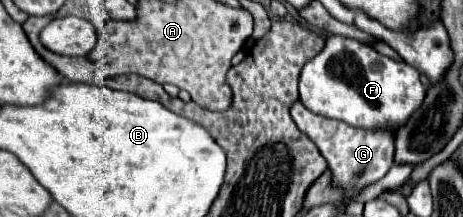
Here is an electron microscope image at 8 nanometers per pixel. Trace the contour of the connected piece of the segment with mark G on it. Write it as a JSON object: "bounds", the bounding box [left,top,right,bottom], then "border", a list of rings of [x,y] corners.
{"bounds":[291,102,395,190],"border":[[[295,102],[291,106],[291,118],[297,124],[301,132],[305,132],[315,146],[319,148],[321,156],[327,160],[331,172],[333,172],[333,184],[341,186],[343,190],[347,188],[363,188],[387,174],[387,170],[393,164],[393,152],[395,152],[395,142],[391,140],[393,136],[387,134],[385,130],[363,130],[363,128],[353,128],[341,120],[331,120],[319,114],[309,112],[301,102]]]}

